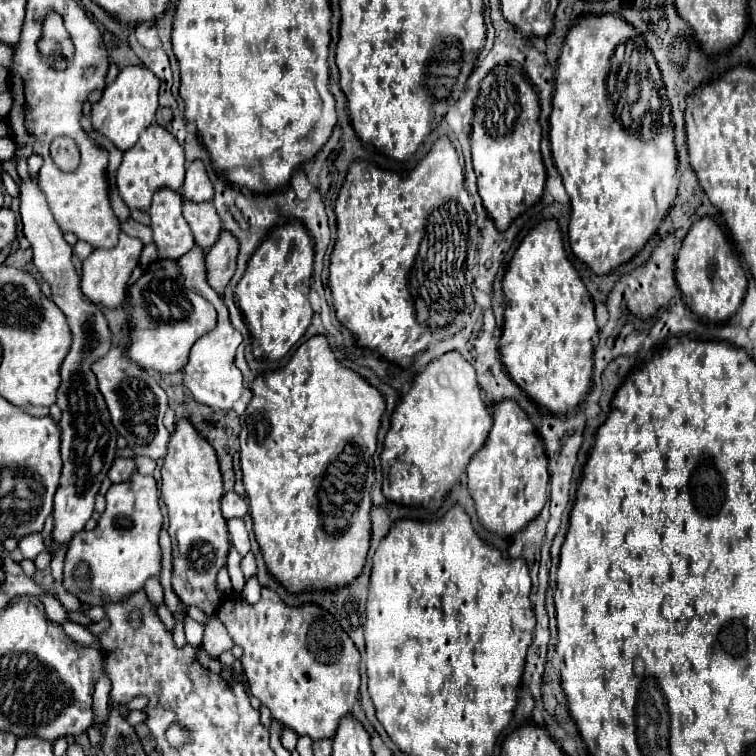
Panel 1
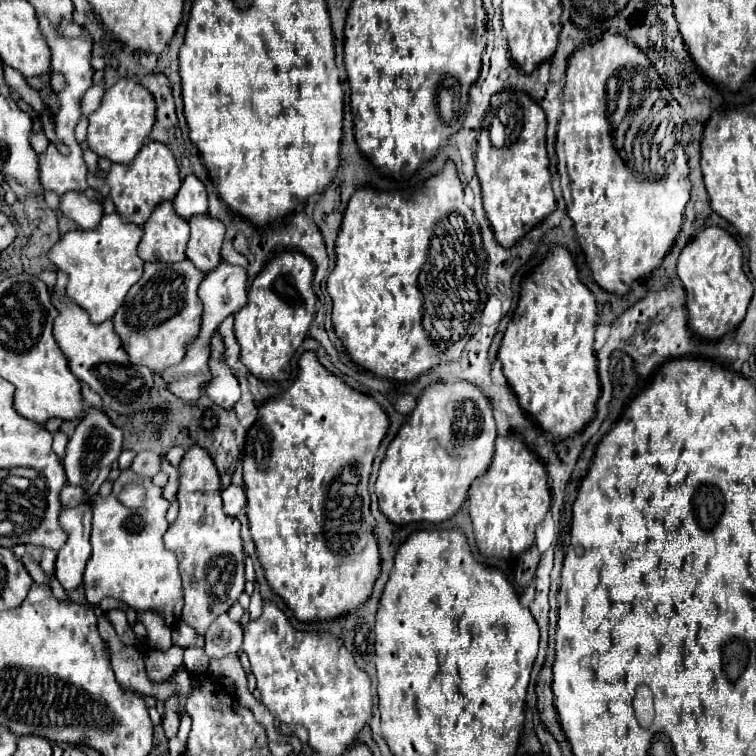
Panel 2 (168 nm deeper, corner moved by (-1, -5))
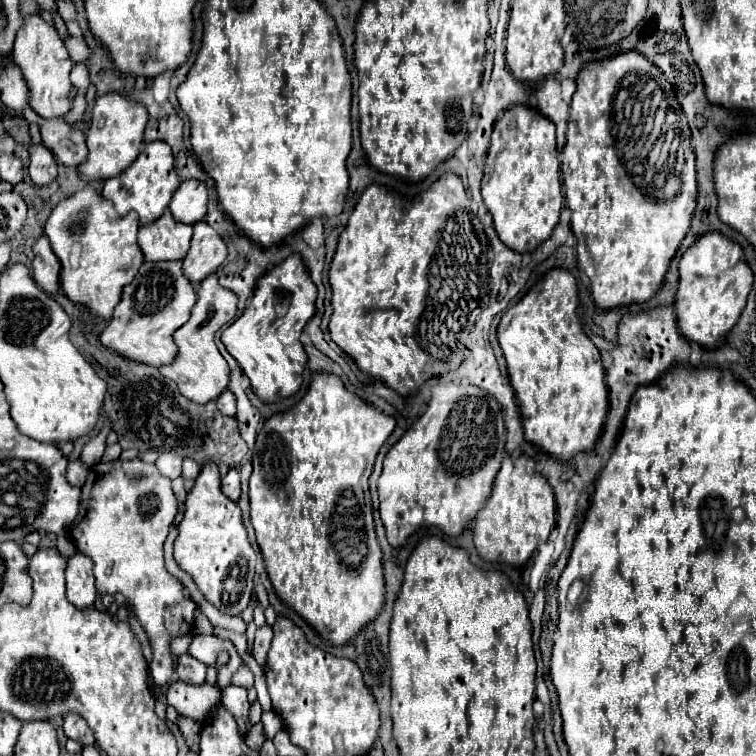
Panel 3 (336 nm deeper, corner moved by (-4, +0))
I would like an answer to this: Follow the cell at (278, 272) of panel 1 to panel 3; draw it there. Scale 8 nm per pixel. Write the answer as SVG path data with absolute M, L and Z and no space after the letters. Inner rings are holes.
M293 254L259 280L245 312L223 332L221 340L227 352L239 362L251 382L251 390L261 402L269 404L277 398L289 398L301 388L307 354L299 336L315 314L315 298L317 288L307 276L301 256Z

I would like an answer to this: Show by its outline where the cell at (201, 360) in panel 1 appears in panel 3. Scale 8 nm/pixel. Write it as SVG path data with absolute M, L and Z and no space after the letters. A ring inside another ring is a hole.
M225 390L225 392L217 398L217 408L219 408L221 414L233 416L233 414L235 414L235 396L233 396L233 392Z

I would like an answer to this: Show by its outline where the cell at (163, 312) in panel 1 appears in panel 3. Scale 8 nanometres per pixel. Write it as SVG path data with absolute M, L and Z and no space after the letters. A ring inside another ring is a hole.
M145 262L135 280L123 290L113 318L99 334L99 342L129 360L163 366L175 358L173 332L189 320L195 300L195 288L181 272L181 262Z

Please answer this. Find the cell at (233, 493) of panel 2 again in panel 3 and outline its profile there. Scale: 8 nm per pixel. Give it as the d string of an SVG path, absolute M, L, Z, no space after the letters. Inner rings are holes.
M231 468L227 472L227 476L221 478L221 490L227 498L231 500L239 500L241 496L241 480L239 480L239 470L237 468Z

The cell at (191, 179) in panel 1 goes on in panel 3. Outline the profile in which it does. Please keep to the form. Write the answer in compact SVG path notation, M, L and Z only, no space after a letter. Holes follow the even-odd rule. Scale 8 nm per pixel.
M187 180L181 182L181 186L175 190L169 210L175 220L183 224L195 224L205 218L207 214L207 188L199 180Z

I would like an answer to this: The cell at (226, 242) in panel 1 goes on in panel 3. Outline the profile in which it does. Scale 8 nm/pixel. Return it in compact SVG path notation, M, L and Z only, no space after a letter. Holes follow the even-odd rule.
M215 274L207 276L197 290L197 304L191 312L191 318L175 332L175 342L179 346L179 354L171 364L159 366L159 372L177 384L177 390L199 404L207 404L215 400L229 384L229 366L221 352L215 346L215 332L223 328L229 320L233 320L237 312L237 296L219 286Z

